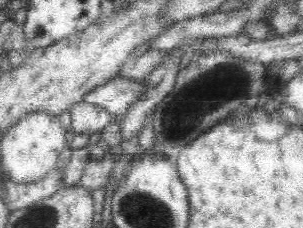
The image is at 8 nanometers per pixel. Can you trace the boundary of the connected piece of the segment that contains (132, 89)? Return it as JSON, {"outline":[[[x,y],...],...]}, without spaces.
{"outline":[[[118,76],[85,94],[82,102],[96,104],[115,118],[125,112],[129,103],[135,102],[144,89],[144,79],[134,80]]]}

